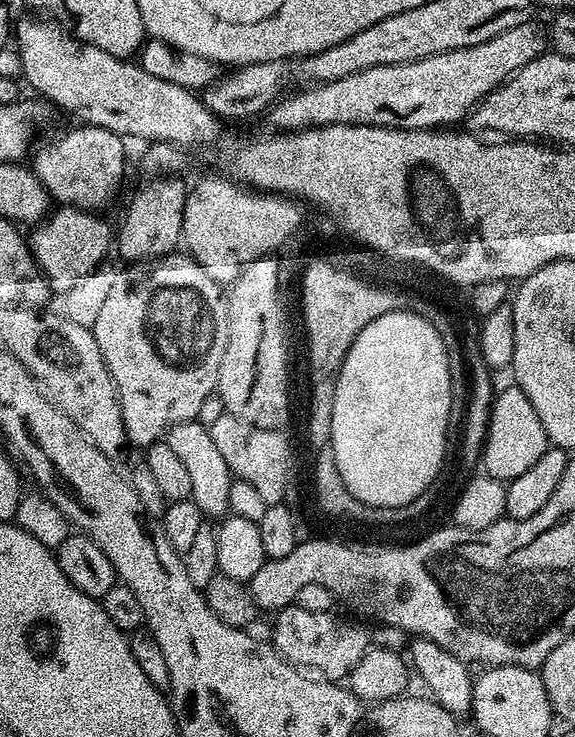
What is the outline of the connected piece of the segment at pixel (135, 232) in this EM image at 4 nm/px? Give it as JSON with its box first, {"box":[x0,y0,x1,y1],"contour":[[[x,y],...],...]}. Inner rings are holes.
{"box":[114,174,188,262],"contour":[[[160,174],[157,180],[148,180],[133,196],[132,201],[128,204],[128,213],[124,216],[120,228],[118,224],[118,235],[114,240],[114,248],[120,251],[120,256],[128,262],[140,262],[136,260],[148,260],[155,262],[161,256],[166,256],[177,251],[176,247],[181,247],[182,237],[184,234],[184,204],[188,201],[188,192],[184,184],[172,174]]]}

